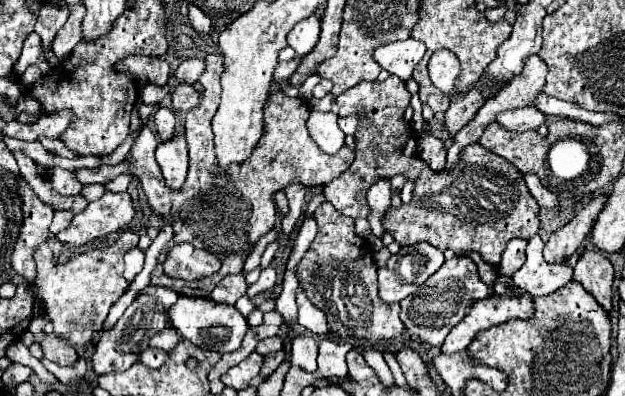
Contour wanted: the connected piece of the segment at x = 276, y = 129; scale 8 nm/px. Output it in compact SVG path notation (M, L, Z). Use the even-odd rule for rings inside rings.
M208 53L204 55L206 69L202 77L198 79L204 87L202 103L186 113L186 139L188 139L188 151L190 151L190 171L188 179L182 185L180 191L172 191L166 187L162 171L154 159L156 151L156 135L150 127L144 127L140 131L138 141L134 143L132 151L128 153L128 161L116 165L116 167L96 167L96 169L74 169L72 173L82 185L88 183L108 183L112 177L118 177L120 173L130 171L132 175L140 177L140 183L144 187L144 193L148 197L150 207L154 213L162 215L168 223L174 225L174 239L172 245L178 245L182 241L192 243L198 249L208 249L210 253L218 255L222 261L222 269L210 277L196 279L196 281L182 281L182 279L170 279L166 277L162 265L166 261L166 247L162 249L158 257L158 265L152 273L150 283L170 287L182 295L190 297L210 297L212 289L230 273L240 273L244 267L246 257L258 243L258 239L268 233L274 227L276 221L276 203L274 193L282 187L286 187L294 177L298 177L304 185L326 185L332 179L340 177L354 161L354 151L346 145L336 155L326 155L318 149L318 145L310 139L306 131L306 119L308 119L308 103L302 99L292 99L284 95L282 91L276 91L270 95L266 107L264 107L264 135L262 141L258 141L254 153L244 165L236 165L226 175L220 175L216 169L216 157L214 157L214 143L212 143L212 129L210 121L216 113L218 101L220 101L220 73L224 71L222 57Z

